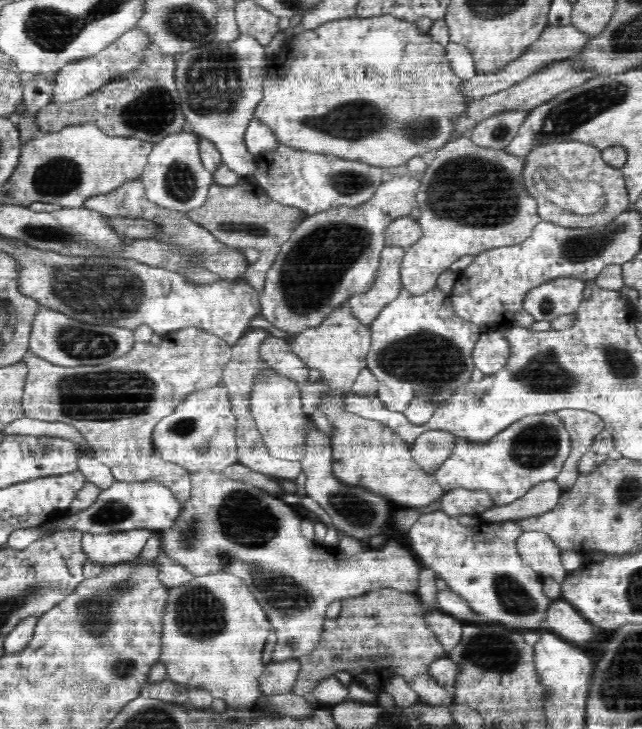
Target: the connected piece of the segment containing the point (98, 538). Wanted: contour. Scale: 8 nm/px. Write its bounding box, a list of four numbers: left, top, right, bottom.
[82,529,153,565]

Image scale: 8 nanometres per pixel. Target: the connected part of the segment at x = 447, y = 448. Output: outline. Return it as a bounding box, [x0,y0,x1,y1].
[411,430,458,475]

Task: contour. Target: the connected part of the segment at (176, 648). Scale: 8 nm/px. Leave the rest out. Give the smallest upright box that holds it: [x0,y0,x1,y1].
[159,572,273,709]

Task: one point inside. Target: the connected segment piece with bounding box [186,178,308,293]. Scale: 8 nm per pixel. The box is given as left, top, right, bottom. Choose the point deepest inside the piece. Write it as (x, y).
(242, 216)

